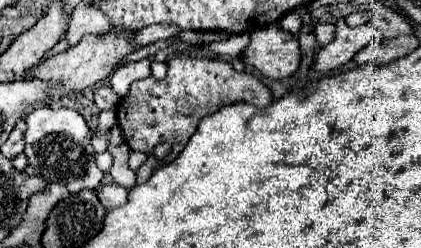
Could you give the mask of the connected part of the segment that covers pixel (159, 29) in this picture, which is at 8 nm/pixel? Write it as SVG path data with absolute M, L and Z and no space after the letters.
M152 24L148 28L142 28L140 32L136 32L134 36L134 44L136 46L148 46L148 44L154 44L158 40L168 40L168 38L174 38L178 36L182 30L178 30L176 26L170 26L170 24Z

